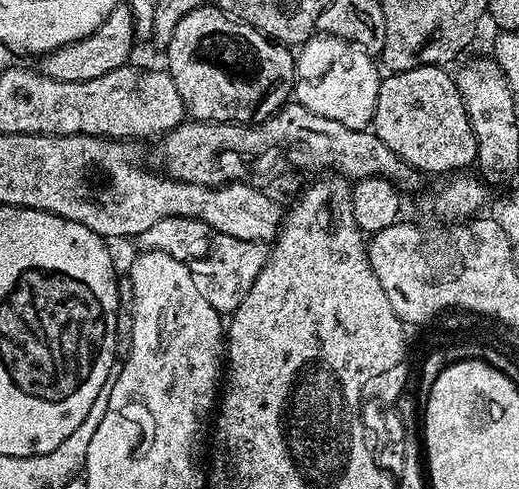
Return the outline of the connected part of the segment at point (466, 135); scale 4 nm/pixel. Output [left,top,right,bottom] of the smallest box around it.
[371,65,476,175]

